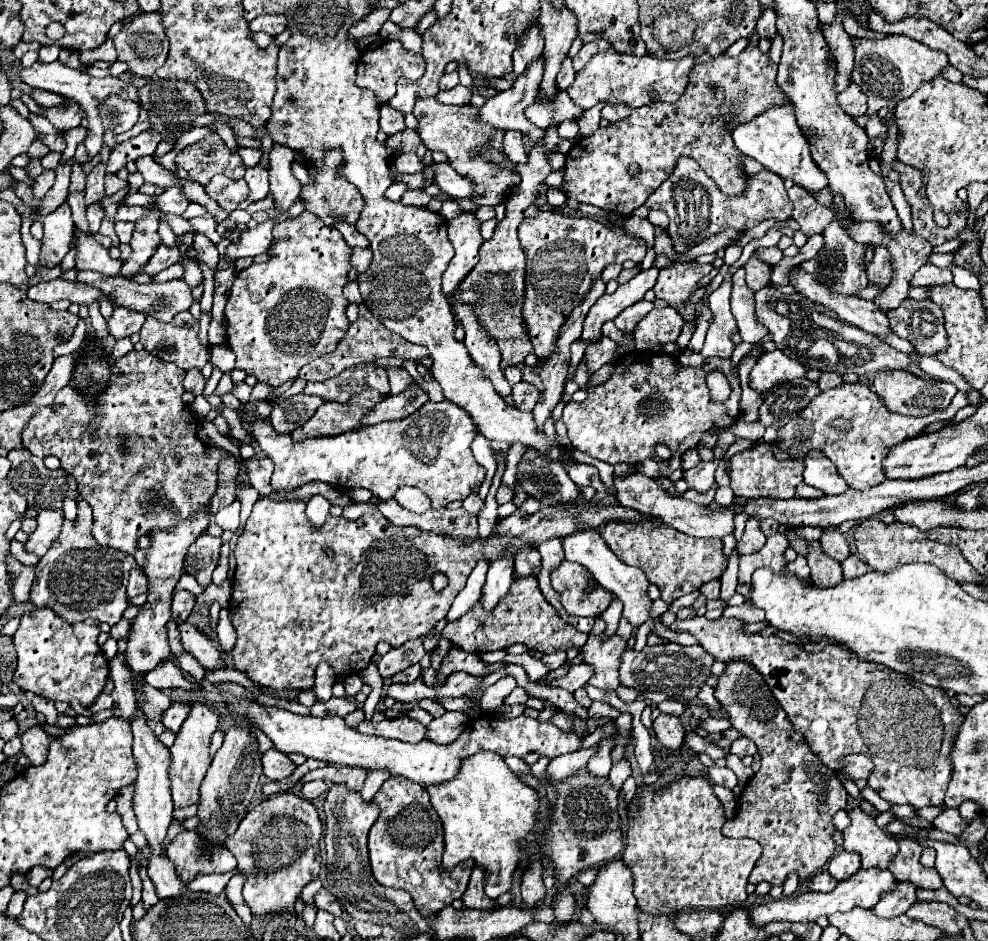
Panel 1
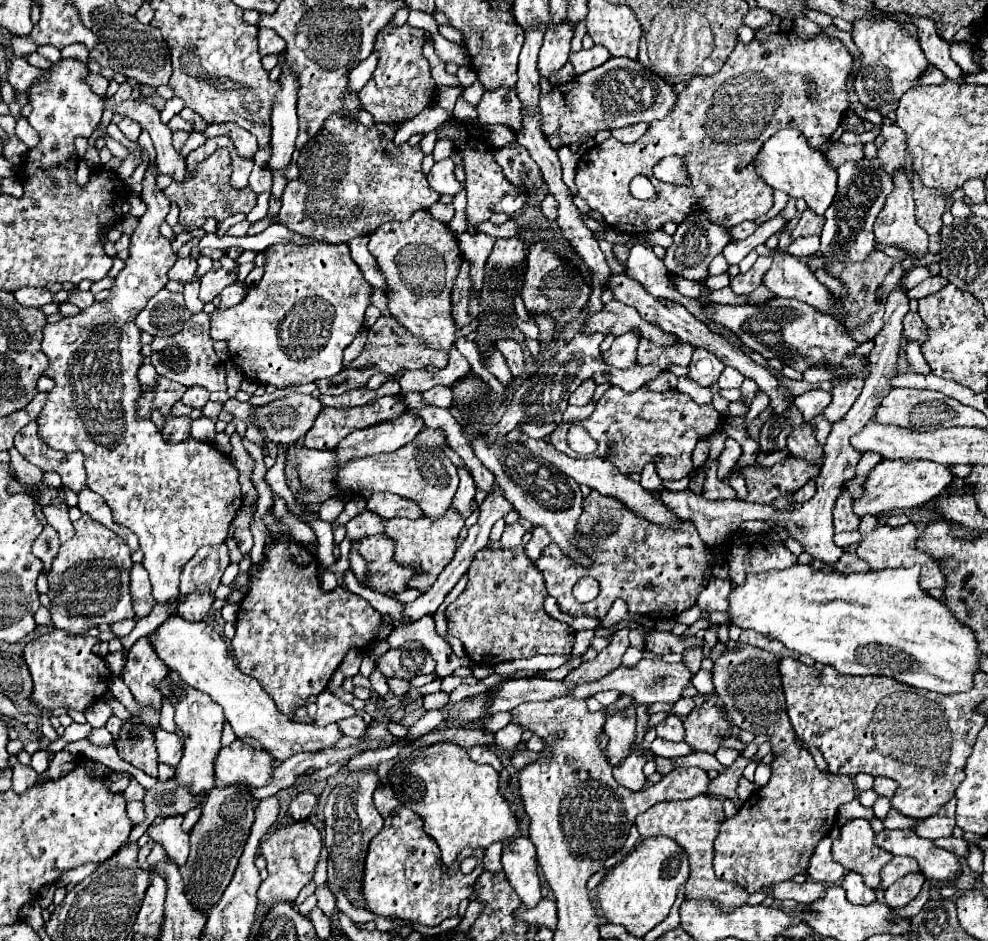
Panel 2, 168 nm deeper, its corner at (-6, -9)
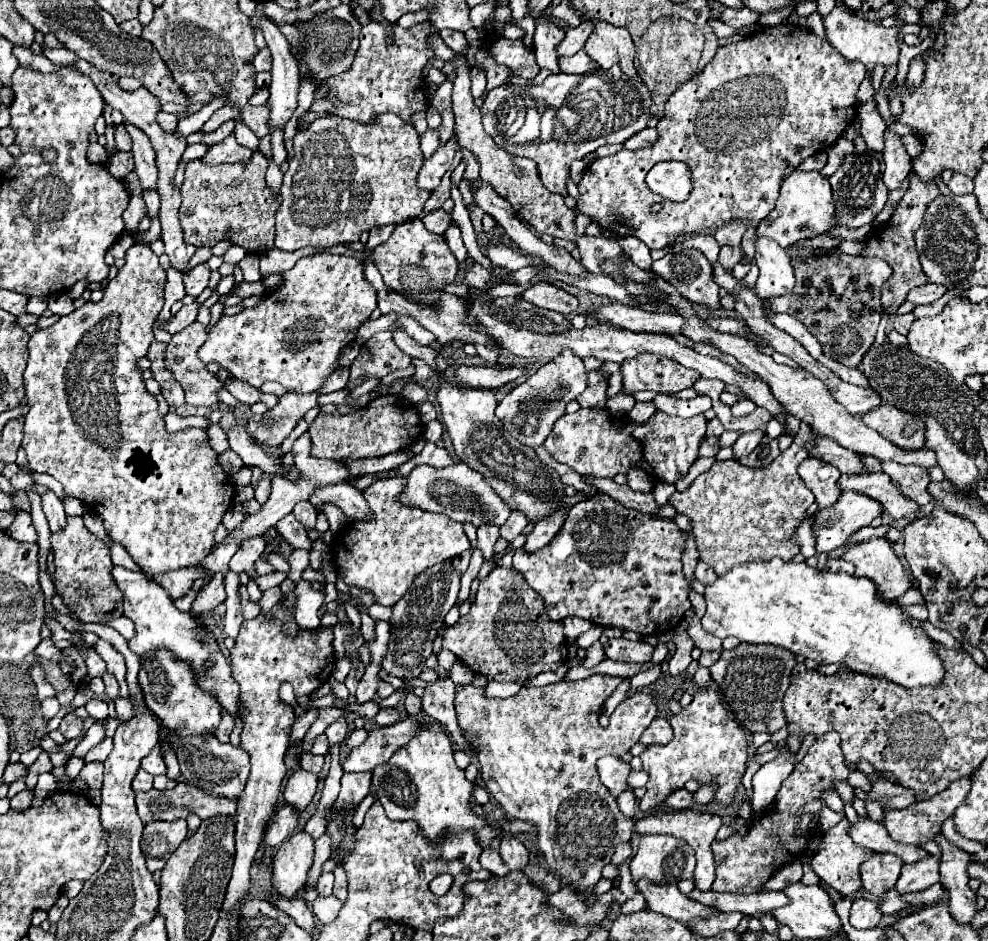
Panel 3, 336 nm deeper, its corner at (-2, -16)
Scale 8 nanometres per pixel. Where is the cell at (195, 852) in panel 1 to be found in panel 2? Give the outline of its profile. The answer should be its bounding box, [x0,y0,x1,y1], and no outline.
[149,817,189,867]

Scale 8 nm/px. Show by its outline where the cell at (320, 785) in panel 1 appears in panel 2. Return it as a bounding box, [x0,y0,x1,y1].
[289,793,317,821]

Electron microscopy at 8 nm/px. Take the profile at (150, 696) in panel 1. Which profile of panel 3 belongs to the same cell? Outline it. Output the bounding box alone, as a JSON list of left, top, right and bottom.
[101,672,119,700]

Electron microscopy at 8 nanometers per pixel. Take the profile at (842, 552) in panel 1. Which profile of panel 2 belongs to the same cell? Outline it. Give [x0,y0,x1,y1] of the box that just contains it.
[833,491,859,533]

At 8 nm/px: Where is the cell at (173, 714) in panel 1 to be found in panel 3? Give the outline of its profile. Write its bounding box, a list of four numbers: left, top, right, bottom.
[141,748,165,776]

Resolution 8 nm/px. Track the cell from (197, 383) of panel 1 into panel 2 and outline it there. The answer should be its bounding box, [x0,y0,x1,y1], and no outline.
[181,385,209,409]

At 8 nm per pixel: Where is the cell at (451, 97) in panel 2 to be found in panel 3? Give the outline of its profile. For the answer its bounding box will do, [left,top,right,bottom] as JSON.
[417,136,457,190]

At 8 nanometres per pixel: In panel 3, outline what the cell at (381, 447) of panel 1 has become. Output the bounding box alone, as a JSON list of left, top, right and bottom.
[401,462,511,526]

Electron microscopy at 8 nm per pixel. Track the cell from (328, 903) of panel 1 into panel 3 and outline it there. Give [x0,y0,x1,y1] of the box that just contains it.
[317,872,333,896]

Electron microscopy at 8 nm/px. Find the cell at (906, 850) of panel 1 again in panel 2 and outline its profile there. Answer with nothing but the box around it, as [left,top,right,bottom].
[881,857,919,889]

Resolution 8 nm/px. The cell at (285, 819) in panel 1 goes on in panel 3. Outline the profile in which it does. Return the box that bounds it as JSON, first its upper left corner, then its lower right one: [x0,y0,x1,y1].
[273,832,313,898]

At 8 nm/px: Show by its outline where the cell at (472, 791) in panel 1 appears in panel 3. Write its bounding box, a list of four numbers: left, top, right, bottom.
[373,724,497,848]

